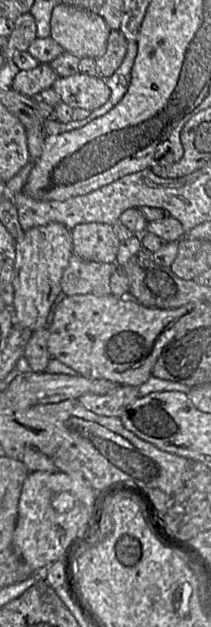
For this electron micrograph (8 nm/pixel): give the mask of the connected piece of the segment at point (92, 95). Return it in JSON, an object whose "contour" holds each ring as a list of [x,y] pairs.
{"contour":[[[78,73],[70,77],[59,77],[52,89],[62,102],[73,109],[83,108],[93,111],[104,105],[111,96],[111,89],[102,77]]]}

